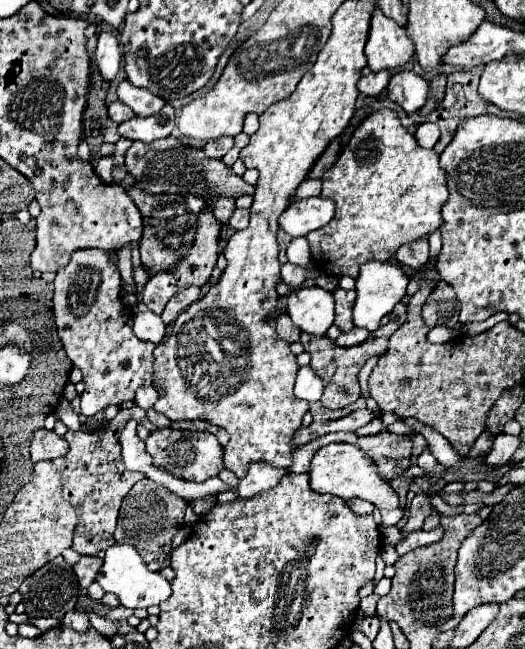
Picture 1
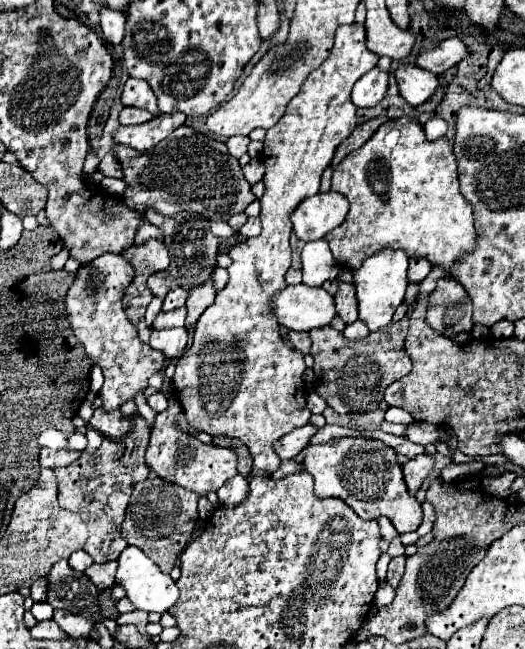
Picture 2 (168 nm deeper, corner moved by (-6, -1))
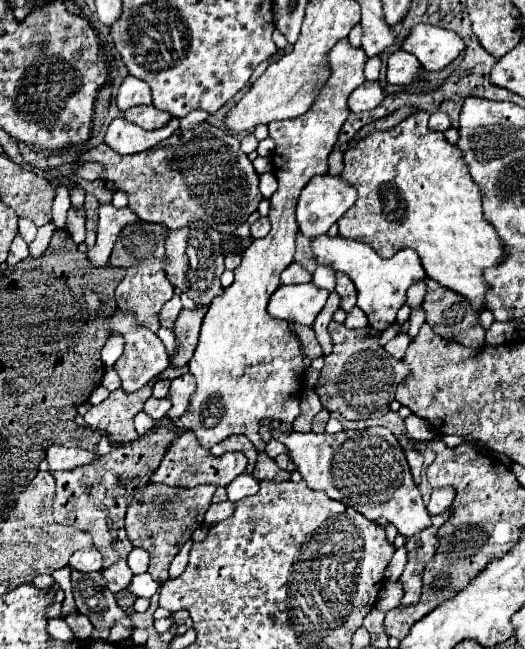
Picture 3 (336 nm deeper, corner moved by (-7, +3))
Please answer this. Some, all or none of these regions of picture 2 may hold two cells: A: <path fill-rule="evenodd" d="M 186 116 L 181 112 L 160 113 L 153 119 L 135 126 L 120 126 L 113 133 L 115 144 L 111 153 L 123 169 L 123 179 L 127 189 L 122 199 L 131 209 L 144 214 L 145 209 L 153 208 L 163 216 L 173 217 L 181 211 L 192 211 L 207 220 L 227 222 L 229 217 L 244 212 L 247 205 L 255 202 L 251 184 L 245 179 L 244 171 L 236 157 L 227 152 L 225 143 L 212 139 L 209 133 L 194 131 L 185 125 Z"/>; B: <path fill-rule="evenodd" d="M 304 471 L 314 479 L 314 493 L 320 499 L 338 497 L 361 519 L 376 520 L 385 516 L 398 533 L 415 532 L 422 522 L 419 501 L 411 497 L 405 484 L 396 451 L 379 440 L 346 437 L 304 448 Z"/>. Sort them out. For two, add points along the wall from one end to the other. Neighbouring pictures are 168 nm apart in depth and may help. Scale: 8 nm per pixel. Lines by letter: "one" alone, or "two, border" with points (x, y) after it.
A: two, border (184, 124), (175, 128), (165, 138), (147, 150), (138, 150), (126, 144), (115, 144)
B: one

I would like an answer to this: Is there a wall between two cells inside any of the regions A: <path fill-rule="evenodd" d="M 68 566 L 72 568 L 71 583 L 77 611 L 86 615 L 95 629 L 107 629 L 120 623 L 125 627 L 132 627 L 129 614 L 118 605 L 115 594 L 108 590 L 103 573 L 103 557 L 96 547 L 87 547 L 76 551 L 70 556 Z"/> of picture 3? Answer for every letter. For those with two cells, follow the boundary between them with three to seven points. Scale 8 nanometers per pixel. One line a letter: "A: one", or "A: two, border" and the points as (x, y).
A: two, border (73, 570), (87, 571), (100, 571)

